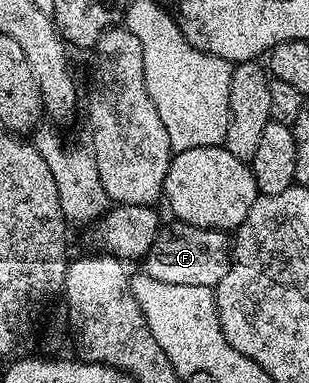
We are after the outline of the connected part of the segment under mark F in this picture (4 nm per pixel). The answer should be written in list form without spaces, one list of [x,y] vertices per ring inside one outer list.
[[[178,220],[172,223],[172,226],[164,225],[157,240],[153,240],[153,248],[149,248],[145,259],[145,272],[165,284],[215,287],[231,267],[232,235],[226,230],[197,228]]]

